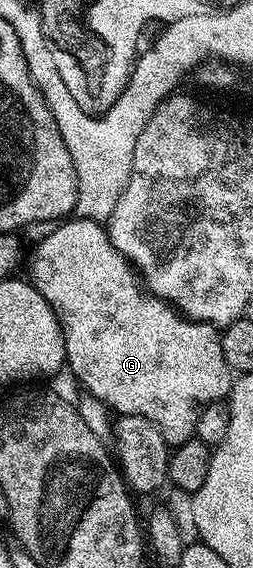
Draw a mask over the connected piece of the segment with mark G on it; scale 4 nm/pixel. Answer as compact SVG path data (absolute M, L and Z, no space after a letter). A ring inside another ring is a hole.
M68 218L57 223L53 232L48 232L36 244L36 249L32 252L32 261L28 264L27 279L50 302L54 314L60 323L60 329L64 331L64 358L67 371L72 371L76 375L76 380L85 388L87 395L93 400L101 400L107 408L120 416L141 416L151 422L162 434L162 438L170 446L185 444L196 435L198 418L202 415L202 410L211 404L219 404L231 393L234 383L234 373L232 367L226 362L222 355L222 342L220 332L213 325L203 324L201 320L189 320L187 316L181 314L173 308L167 300L161 300L158 296L153 296L147 291L138 275L135 267L128 263L128 259L110 242L108 229L99 220L82 220L79 218Z

